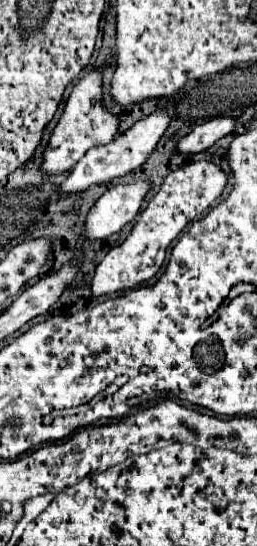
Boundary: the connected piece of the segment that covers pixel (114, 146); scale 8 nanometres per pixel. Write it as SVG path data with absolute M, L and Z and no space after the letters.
M157 108L155 112L151 112L149 116L137 120L131 128L127 128L125 132L119 132L109 144L99 144L95 148L91 148L73 168L73 172L69 174L69 178L61 184L61 192L65 194L75 194L81 190L87 190L93 184L109 184L115 178L121 178L137 168L143 166L143 162L147 160L147 156L153 152L153 148L157 146L159 138L165 134L167 126L171 122L171 116L165 108Z

